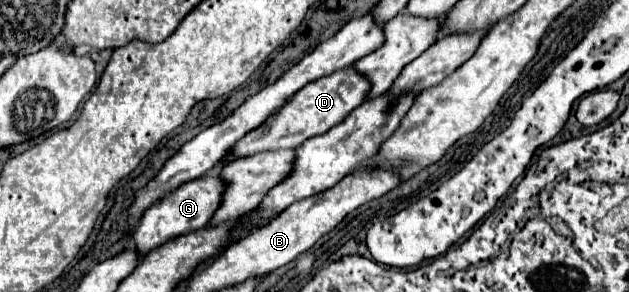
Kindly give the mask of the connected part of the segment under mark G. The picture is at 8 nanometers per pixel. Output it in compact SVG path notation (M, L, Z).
M203 176L203 178L187 182L185 186L177 188L175 192L171 192L169 196L165 196L163 202L157 202L153 208L149 208L143 214L137 230L133 232L135 252L139 256L147 256L151 250L159 248L167 240L203 228L209 222L209 218L213 216L213 210L217 210L219 202L221 202L221 194L223 194L223 182L221 182L221 178Z

